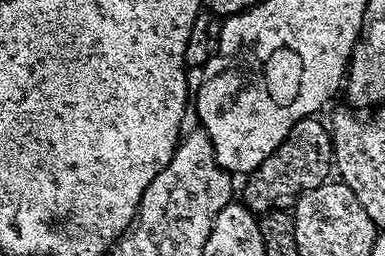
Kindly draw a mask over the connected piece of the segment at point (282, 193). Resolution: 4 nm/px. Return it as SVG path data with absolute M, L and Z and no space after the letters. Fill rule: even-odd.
M310 118L295 122L295 126L287 134L287 138L277 149L260 164L254 172L248 173L245 184L243 203L255 214L264 214L272 208L287 208L296 204L297 200L307 190L315 190L315 186L326 183L335 168L333 159L333 138L328 127L320 124L320 119Z

